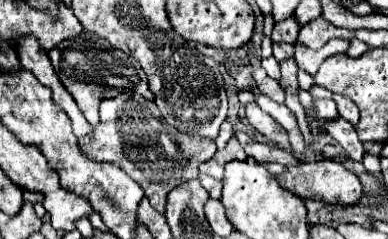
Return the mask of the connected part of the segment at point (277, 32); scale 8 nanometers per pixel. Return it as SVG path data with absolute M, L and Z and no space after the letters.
M294 17L280 21L274 25L272 29L272 43L296 43L296 35L298 35L298 23Z

